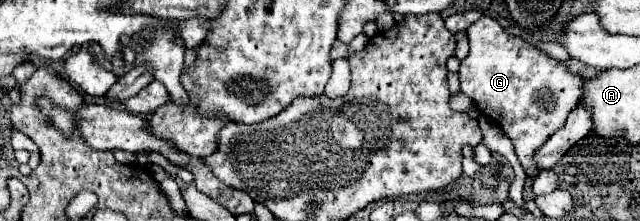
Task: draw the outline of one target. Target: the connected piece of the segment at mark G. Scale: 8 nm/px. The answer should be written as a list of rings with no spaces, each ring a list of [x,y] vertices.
[[[480,17],[466,33],[470,39],[470,53],[462,59],[458,69],[462,91],[492,123],[500,125],[510,137],[522,167],[534,177],[536,165],[532,155],[548,135],[564,125],[568,113],[576,107],[582,95],[582,77],[570,73],[560,61],[548,57],[522,37],[506,33],[498,21],[490,17]]]

